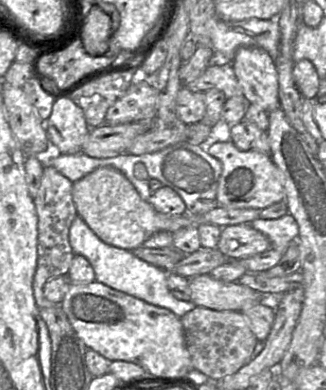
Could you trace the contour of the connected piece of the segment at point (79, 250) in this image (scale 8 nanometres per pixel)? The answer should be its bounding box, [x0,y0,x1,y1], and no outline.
[69,215,197,318]

